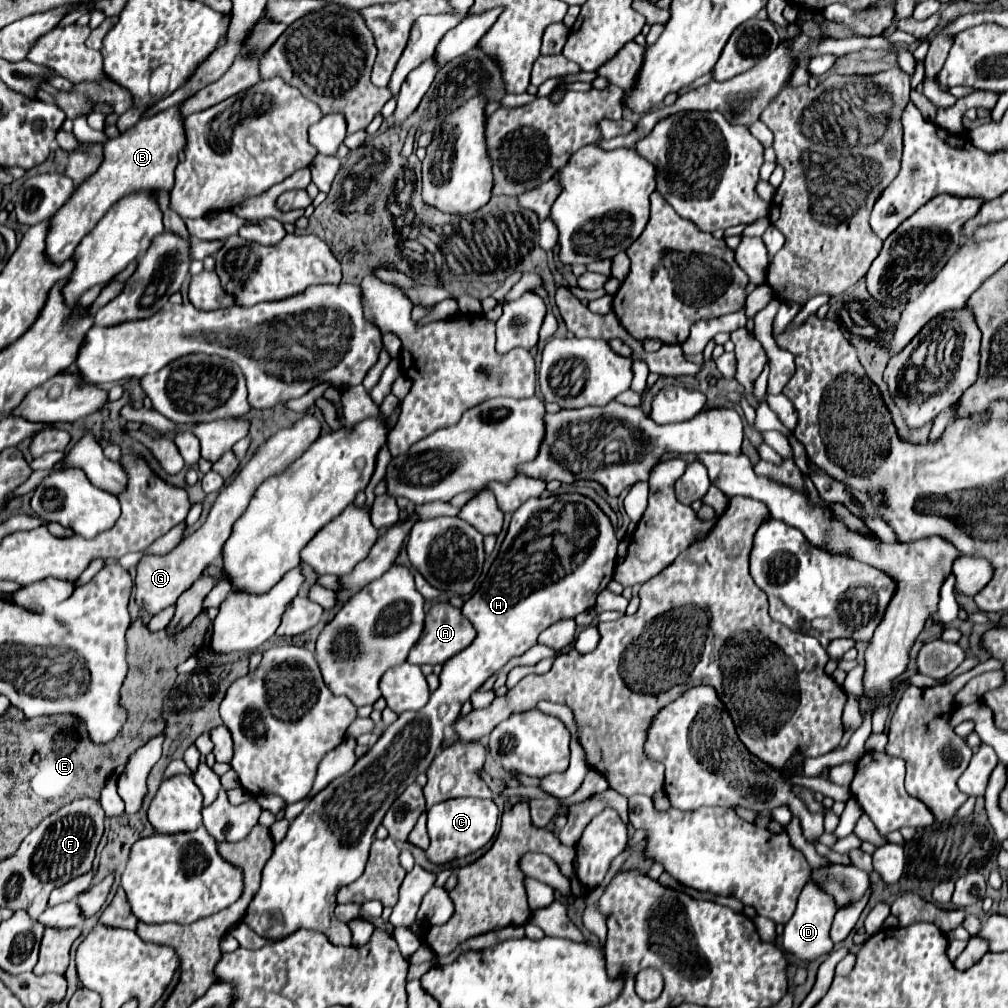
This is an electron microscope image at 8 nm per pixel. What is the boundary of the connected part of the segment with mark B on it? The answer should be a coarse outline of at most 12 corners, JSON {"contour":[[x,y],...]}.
{"contour":[[169,107],[103,145],[57,211],[47,259],[65,263],[123,197],[173,187],[183,117]]}

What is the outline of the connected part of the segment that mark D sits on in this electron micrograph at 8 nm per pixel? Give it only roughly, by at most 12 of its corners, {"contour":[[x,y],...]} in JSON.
{"contour":[[807,883],[783,949],[801,961],[831,953],[837,907]]}

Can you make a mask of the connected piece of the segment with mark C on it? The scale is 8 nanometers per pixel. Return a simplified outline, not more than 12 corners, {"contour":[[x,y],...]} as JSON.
{"contour":[[459,797],[427,811],[435,863],[495,835],[493,799]]}

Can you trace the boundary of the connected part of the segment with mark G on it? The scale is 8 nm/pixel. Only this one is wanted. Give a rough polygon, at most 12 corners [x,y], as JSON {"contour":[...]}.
{"contour":[[315,417],[275,433],[221,489],[207,521],[137,565],[135,601],[151,615],[221,559],[257,487],[319,437]]}

